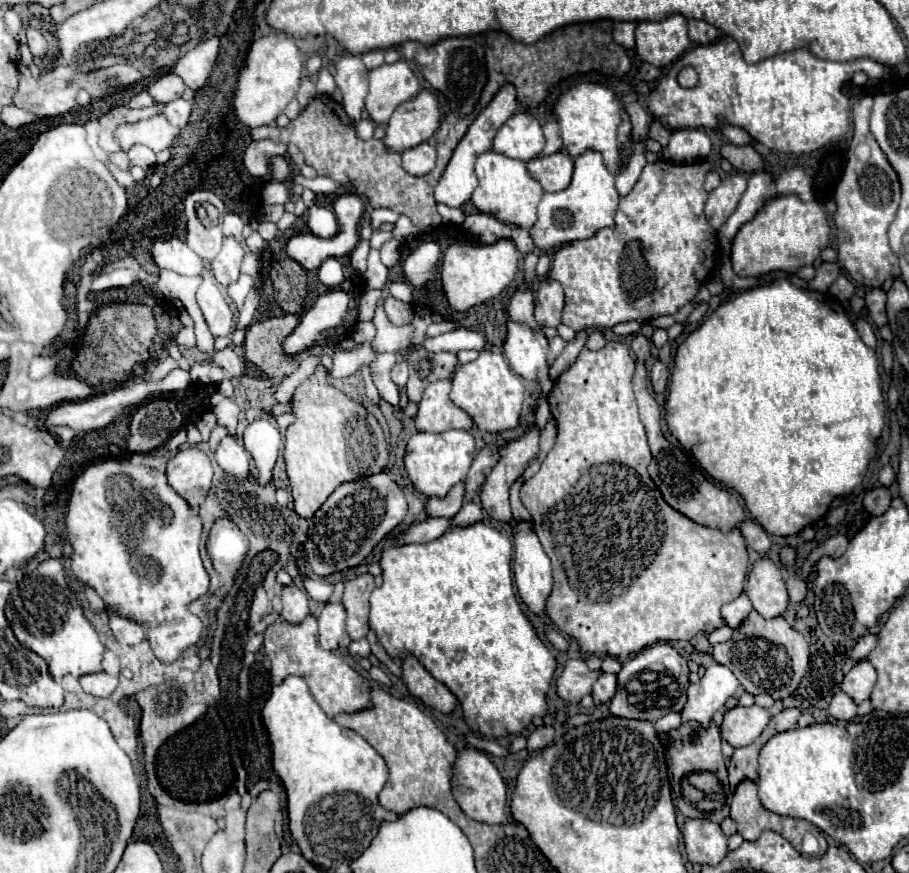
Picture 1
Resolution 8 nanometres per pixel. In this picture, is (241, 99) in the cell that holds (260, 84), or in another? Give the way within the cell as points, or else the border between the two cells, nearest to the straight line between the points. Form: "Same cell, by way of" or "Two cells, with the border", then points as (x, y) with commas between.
Same cell, by way of (253, 93)

